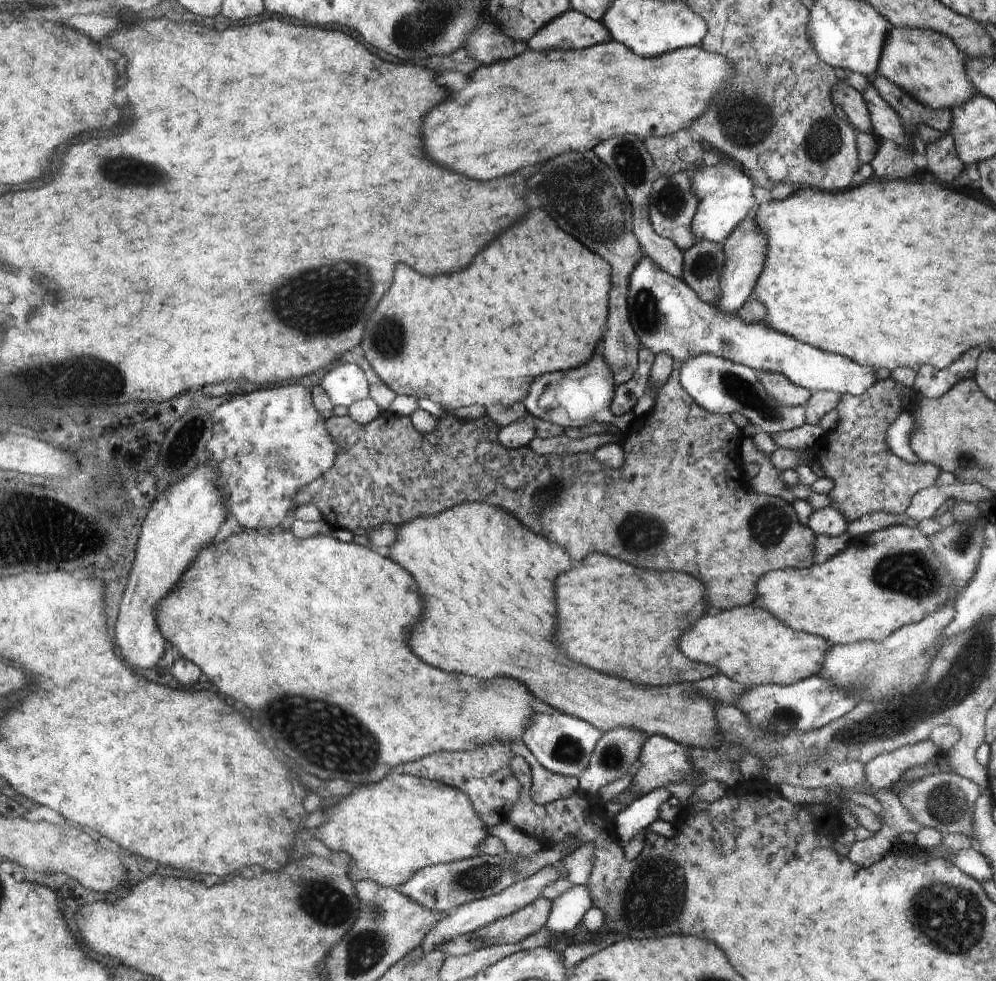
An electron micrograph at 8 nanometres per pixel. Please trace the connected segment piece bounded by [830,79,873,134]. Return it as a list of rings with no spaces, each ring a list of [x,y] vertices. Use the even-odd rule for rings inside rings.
[[[838,79],[838,82],[831,88],[830,96],[834,104],[837,104],[846,112],[846,116],[850,117],[850,122],[857,126],[858,130],[873,134],[873,125],[869,115],[868,105],[865,103],[865,99],[860,91],[854,89],[848,82]]]

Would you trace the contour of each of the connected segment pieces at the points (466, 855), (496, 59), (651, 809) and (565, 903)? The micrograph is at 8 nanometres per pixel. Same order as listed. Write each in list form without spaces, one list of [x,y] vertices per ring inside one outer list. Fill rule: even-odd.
[[[393,772],[389,774],[386,778],[382,779],[380,782],[372,783],[369,785],[358,786],[355,792],[346,799],[340,802],[326,804],[324,809],[328,814],[327,820],[318,828],[316,828],[317,838],[322,840],[324,844],[331,848],[332,851],[344,851],[351,856],[353,864],[351,865],[351,870],[349,871],[349,876],[354,882],[358,882],[362,879],[370,880],[375,882],[377,885],[382,885],[383,887],[390,887],[397,889],[402,887],[407,881],[413,878],[421,869],[430,867],[438,863],[453,863],[454,861],[461,861],[464,859],[472,859],[475,856],[482,854],[480,851],[480,846],[484,842],[484,838],[490,835],[490,826],[486,826],[485,822],[479,818],[477,815],[477,810],[473,807],[473,802],[471,798],[460,789],[455,789],[447,784],[442,784],[430,779],[423,779],[422,777],[417,777],[409,774],[399,774]]]
[[[482,20],[478,28],[467,39],[462,51],[481,62],[491,65],[517,57],[525,43],[512,40],[499,26]]]
[[[665,786],[656,788],[634,799],[613,818],[617,834],[623,845],[630,842],[638,833],[644,832],[659,818],[660,805],[671,796],[671,792]]]
[[[576,885],[552,901],[553,906],[546,927],[556,933],[570,933],[582,924],[586,911],[594,907],[591,888],[588,885]]]

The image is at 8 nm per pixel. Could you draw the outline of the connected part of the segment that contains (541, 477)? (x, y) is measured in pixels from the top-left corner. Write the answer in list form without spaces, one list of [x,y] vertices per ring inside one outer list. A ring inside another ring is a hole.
[[[673,361],[672,374],[666,384],[660,389],[655,398],[655,404],[647,412],[635,415],[628,430],[622,434],[620,446],[623,450],[623,463],[618,468],[603,465],[593,458],[590,453],[570,453],[565,455],[538,455],[529,446],[517,449],[507,449],[498,440],[500,427],[494,424],[493,420],[486,414],[477,419],[463,420],[456,416],[448,416],[443,419],[436,419],[436,426],[431,433],[423,434],[417,431],[417,427],[410,420],[409,416],[402,416],[386,411],[382,411],[372,422],[361,425],[350,415],[332,415],[326,420],[327,429],[330,436],[341,446],[341,452],[336,457],[332,468],[323,474],[318,480],[311,482],[298,494],[295,504],[316,505],[324,518],[334,526],[350,530],[355,535],[366,535],[380,527],[384,523],[392,523],[401,526],[404,523],[418,519],[419,517],[435,517],[448,511],[449,508],[456,507],[462,503],[486,503],[495,507],[500,507],[507,513],[512,513],[514,517],[521,521],[527,529],[540,536],[548,538],[556,544],[562,544],[570,556],[574,556],[573,563],[581,564],[586,552],[606,552],[608,556],[618,556],[618,560],[626,560],[628,564],[638,564],[642,568],[650,570],[680,570],[680,572],[690,572],[692,576],[698,576],[698,580],[706,580],[707,603],[709,604],[709,614],[719,613],[734,607],[743,607],[750,603],[755,603],[757,598],[758,580],[770,571],[785,569],[788,567],[805,569],[812,564],[814,558],[815,533],[808,526],[800,526],[796,520],[796,514],[787,499],[773,497],[767,494],[753,491],[749,484],[749,479],[744,472],[743,463],[747,457],[738,454],[740,448],[740,430],[729,414],[717,415],[703,409],[691,396],[690,392],[684,388],[679,380],[680,364]]]

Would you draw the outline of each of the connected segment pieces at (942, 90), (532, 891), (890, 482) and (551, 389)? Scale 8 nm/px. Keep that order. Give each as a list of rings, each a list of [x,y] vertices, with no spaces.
[[[890,26],[877,72],[918,102],[953,110],[978,93],[966,72],[965,57],[952,39],[934,29]]]
[[[558,864],[555,866],[550,865],[540,869],[538,872],[524,880],[516,881],[513,885],[502,890],[502,892],[483,899],[473,900],[472,902],[456,907],[451,912],[448,912],[446,918],[442,919],[441,922],[438,923],[437,926],[425,937],[420,949],[422,949],[425,954],[428,954],[430,951],[436,949],[440,943],[452,940],[460,935],[474,933],[478,929],[492,924],[498,919],[514,914],[517,910],[520,910],[520,908],[532,904],[532,902],[542,896],[543,890],[548,884],[552,884],[555,880],[564,878],[564,875],[565,872],[560,870]]]
[[[891,378],[875,382],[864,395],[854,396],[844,393],[835,408],[839,416],[837,427],[823,432],[812,447],[813,456],[821,460],[826,477],[834,481],[834,488],[828,492],[832,497],[832,506],[841,511],[851,525],[861,516],[876,511],[904,513],[916,492],[936,484],[936,479],[942,472],[937,465],[920,460],[910,464],[890,450],[886,442],[886,433],[900,414],[900,404],[902,404],[900,392],[896,390]]]
[[[598,346],[593,358],[582,367],[536,378],[529,396],[523,403],[532,418],[542,419],[564,428],[580,428],[592,423],[612,425],[614,420],[612,402],[615,394],[613,372],[605,363],[603,347]]]

